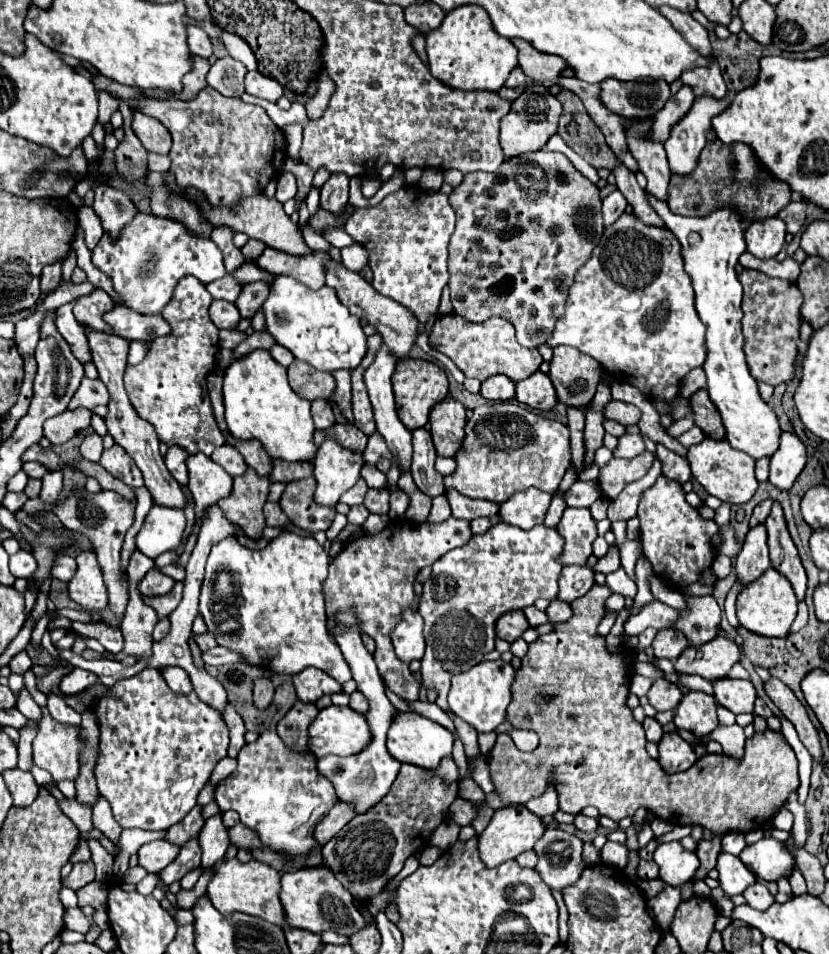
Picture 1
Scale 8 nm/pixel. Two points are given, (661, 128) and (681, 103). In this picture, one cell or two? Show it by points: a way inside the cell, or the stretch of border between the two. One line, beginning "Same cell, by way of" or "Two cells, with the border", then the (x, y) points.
Same cell, by way of (672, 118)

